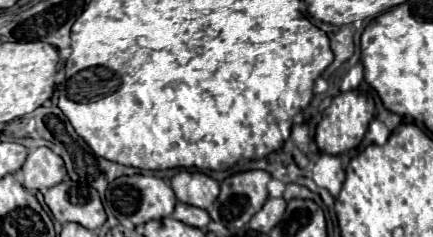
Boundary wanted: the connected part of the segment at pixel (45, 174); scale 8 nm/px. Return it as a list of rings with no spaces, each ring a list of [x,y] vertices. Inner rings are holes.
[[[38,147],[28,153],[26,163],[22,165],[22,185],[26,189],[38,191],[42,187],[52,187],[60,183],[66,175],[64,161],[48,147]]]

